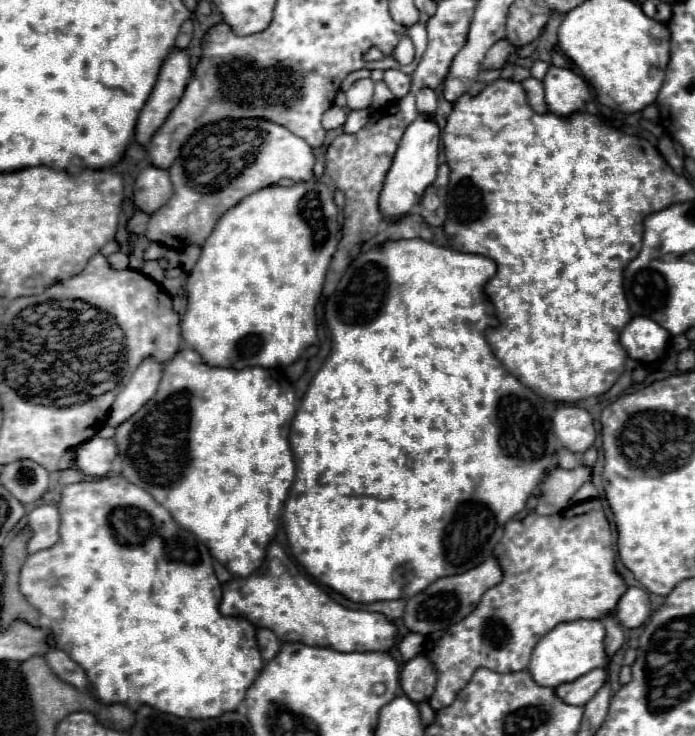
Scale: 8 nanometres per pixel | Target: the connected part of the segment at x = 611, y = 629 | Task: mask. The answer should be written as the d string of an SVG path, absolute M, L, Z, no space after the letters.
M606 614L602 618L602 624L606 628L606 640L604 640L604 648L606 648L606 656L608 656L608 664L604 668L610 668L610 660L614 658L614 654L622 648L624 644L624 632L622 626L616 622L614 614Z

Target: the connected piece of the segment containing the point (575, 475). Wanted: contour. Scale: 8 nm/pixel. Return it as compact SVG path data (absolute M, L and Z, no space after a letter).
M578 466L574 470L556 468L542 482L542 494L536 506L538 514L558 514L570 506L576 490L590 478L590 468Z

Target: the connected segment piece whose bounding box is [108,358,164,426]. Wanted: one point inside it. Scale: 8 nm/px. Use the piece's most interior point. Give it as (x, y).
(144, 382)

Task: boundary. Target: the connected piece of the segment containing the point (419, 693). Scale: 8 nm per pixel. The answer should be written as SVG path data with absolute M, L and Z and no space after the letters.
M422 654L406 662L400 672L400 686L404 694L416 704L428 702L428 698L436 690L436 682L438 682L436 666Z

